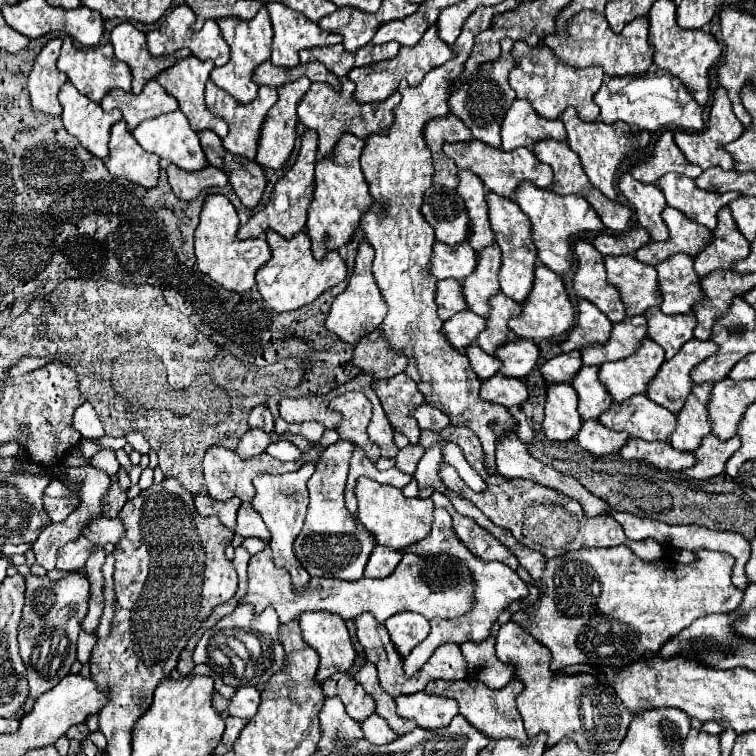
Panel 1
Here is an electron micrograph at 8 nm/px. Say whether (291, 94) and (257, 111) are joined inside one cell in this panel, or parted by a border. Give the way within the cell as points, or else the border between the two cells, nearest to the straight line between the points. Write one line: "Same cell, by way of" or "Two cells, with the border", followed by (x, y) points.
Two cells, with the border (255, 161), (263, 124), (269, 112), (275, 107), (277, 100), (279, 100), (278, 89)

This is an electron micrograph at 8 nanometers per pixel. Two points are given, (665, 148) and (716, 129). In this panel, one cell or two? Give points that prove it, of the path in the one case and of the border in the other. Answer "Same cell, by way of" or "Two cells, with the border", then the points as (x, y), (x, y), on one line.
Two cells, with the border (674, 130), (675, 144), (681, 149), (685, 158), (689, 162), (700, 166), (703, 170)

